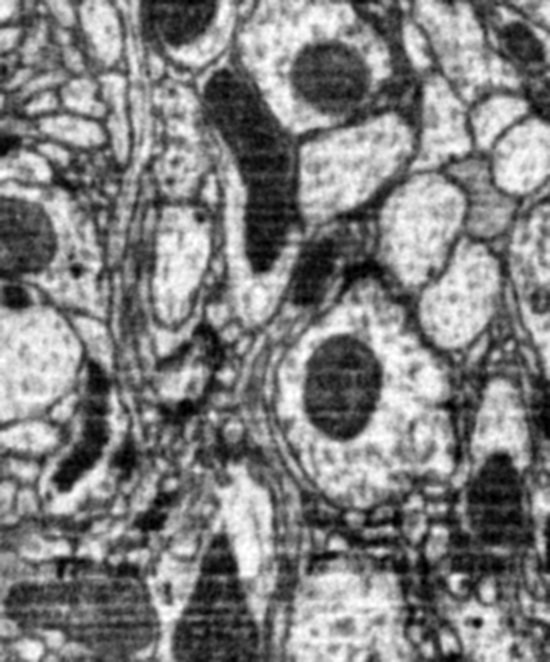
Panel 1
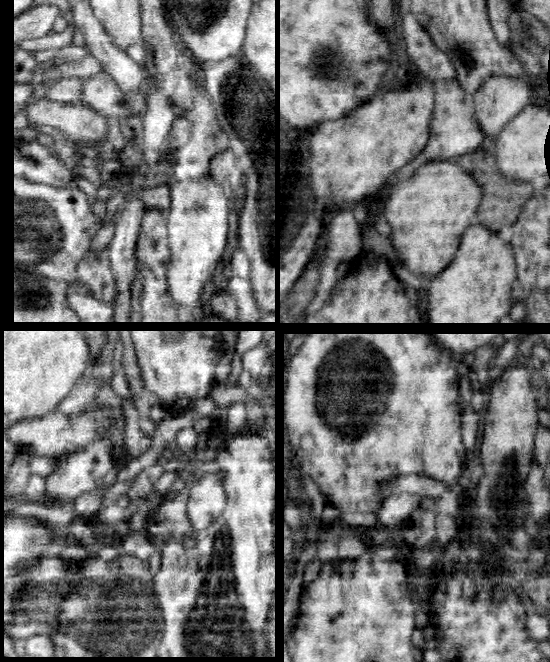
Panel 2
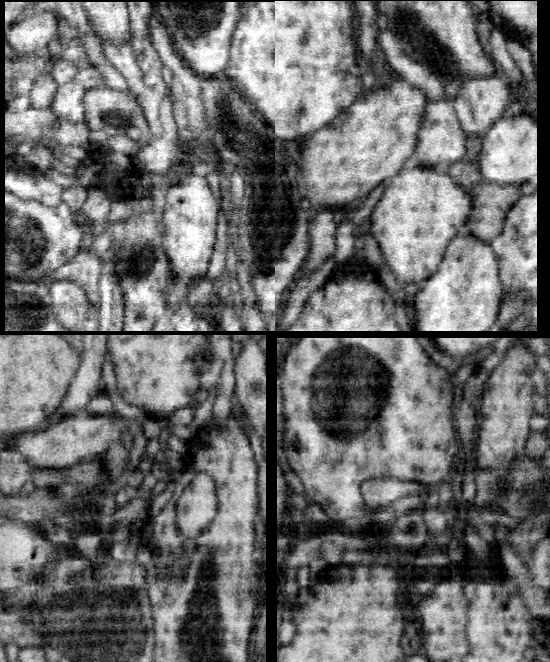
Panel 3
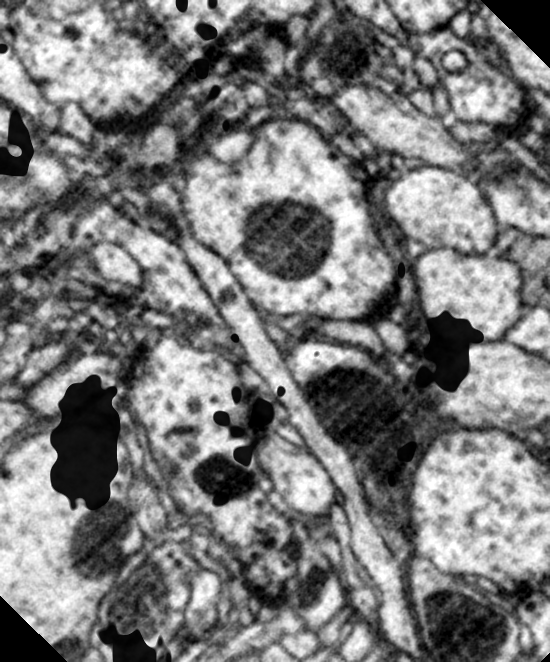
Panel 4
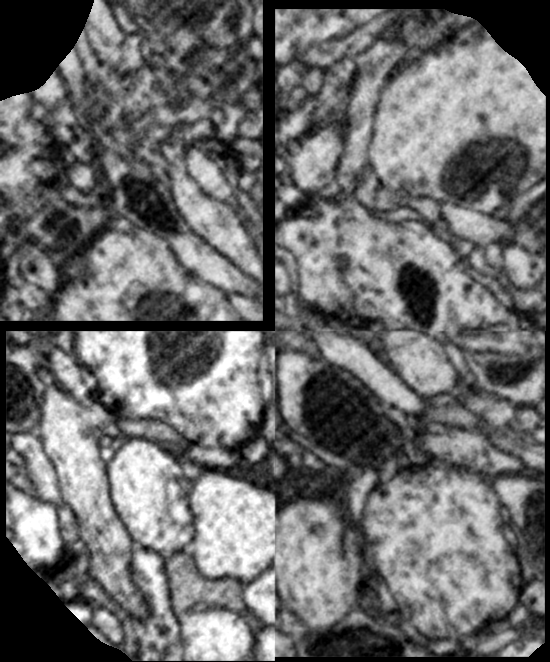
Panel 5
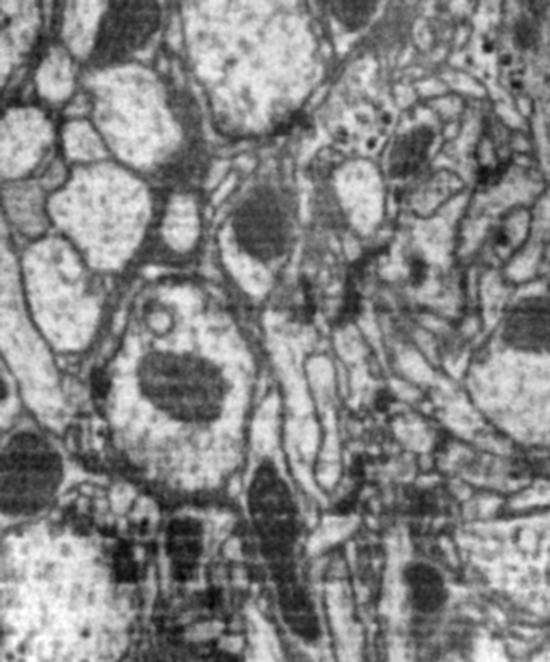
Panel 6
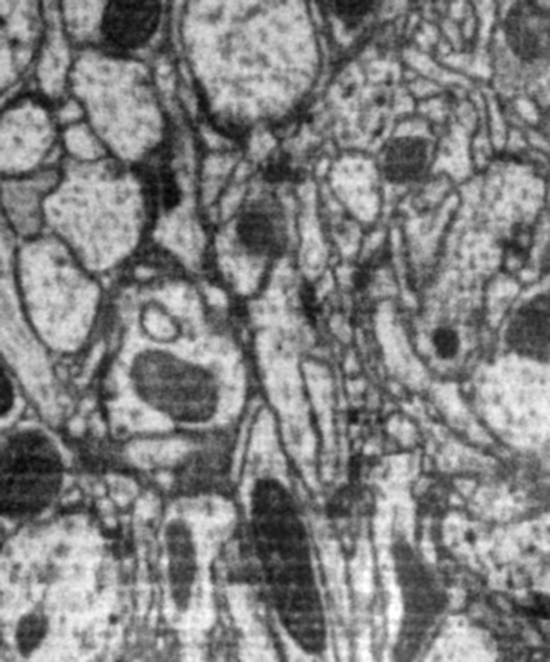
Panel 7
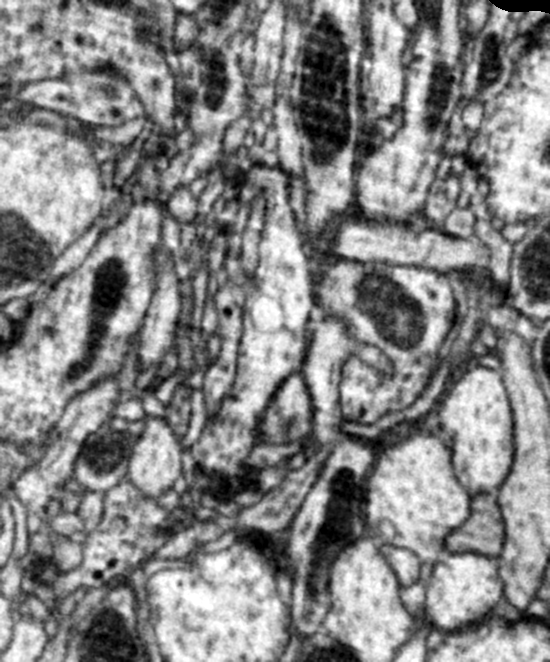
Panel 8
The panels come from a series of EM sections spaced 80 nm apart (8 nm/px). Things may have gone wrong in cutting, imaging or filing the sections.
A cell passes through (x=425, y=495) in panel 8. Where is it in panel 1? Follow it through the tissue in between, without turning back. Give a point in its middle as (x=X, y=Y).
(x=419, y=223)

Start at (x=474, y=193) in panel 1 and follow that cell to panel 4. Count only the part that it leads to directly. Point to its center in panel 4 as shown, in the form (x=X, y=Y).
(x=533, y=255)

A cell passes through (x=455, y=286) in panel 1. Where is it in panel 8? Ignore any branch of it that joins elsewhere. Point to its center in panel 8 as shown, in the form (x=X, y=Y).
(x=478, y=414)

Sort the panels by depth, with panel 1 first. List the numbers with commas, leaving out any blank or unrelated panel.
1, 2, 3, 4, 5, 6, 7, 8

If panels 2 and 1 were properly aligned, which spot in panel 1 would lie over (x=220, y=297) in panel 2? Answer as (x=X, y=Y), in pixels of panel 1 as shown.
(x=206, y=306)

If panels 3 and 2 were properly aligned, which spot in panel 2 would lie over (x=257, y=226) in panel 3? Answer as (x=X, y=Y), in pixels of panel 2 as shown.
(x=266, y=216)

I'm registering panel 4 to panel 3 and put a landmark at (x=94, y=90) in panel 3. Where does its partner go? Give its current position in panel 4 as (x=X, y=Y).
(x=317, y=633)

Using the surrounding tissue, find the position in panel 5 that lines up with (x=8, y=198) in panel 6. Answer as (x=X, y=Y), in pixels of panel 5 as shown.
(x=173, y=606)

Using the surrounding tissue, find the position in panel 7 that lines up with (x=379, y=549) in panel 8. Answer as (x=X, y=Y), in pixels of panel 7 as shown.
(x=112, y=151)

